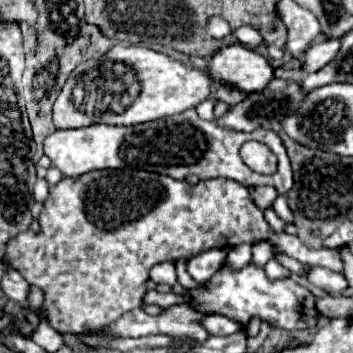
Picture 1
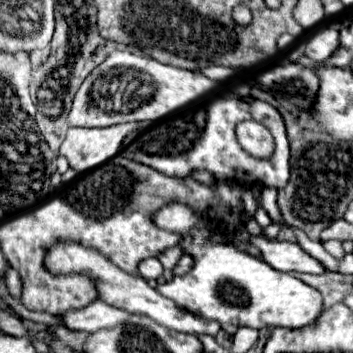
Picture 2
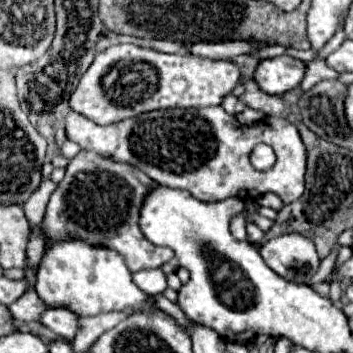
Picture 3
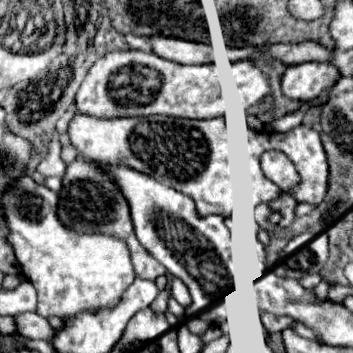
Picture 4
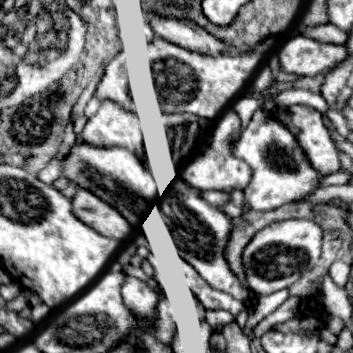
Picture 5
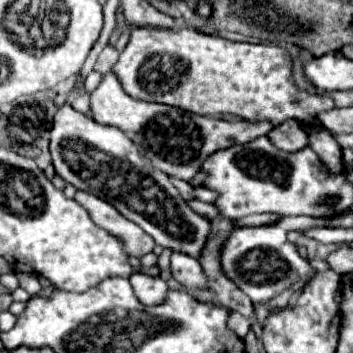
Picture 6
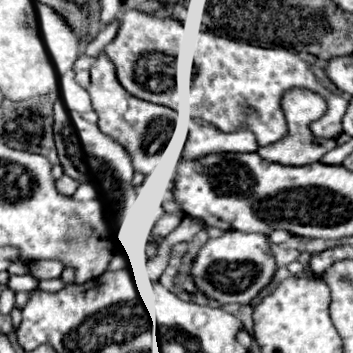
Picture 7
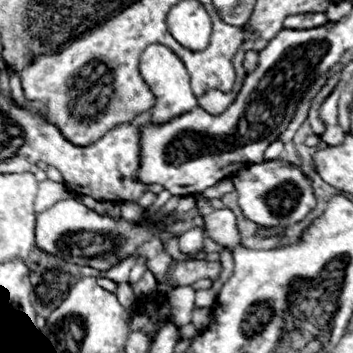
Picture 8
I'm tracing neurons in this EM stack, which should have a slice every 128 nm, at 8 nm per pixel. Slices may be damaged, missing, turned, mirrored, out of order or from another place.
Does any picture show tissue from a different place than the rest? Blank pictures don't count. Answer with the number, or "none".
none

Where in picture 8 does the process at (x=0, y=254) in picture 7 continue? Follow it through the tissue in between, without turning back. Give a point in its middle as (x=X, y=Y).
(x=138, y=345)

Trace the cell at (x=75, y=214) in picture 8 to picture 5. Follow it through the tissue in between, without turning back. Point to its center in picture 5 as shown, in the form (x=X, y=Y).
(x=170, y=215)

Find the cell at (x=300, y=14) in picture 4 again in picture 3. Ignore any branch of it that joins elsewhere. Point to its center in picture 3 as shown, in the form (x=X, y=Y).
(x=288, y=0)

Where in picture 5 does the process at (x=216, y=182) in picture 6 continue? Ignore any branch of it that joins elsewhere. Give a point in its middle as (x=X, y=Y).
(x=282, y=172)

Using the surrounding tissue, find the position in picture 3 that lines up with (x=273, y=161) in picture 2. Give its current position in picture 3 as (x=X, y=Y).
(x=279, y=174)

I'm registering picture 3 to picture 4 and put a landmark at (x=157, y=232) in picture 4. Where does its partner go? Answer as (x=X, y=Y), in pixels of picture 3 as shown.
(x=155, y=221)

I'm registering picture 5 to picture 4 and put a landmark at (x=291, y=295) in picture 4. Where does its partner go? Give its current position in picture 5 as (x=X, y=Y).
(x=274, y=299)

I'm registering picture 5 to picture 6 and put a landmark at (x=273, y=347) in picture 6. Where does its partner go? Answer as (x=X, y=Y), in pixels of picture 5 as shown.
(x=266, y=342)

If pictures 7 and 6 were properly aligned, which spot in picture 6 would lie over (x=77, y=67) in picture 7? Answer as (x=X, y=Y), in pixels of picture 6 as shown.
(x=94, y=64)

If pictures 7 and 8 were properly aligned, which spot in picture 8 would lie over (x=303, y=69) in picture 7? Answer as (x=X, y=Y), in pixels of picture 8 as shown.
(x=169, y=1)

